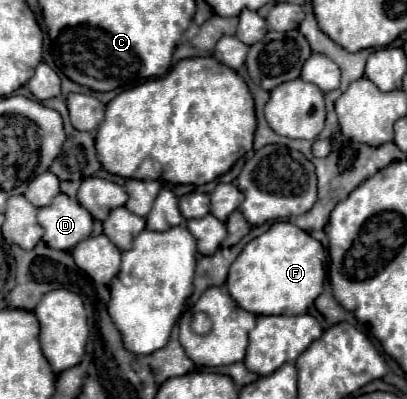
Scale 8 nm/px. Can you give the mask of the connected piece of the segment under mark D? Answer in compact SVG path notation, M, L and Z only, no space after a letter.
M64 193L38 209L38 223L44 227L42 241L58 251L72 251L82 239L88 239L92 221L92 215Z

